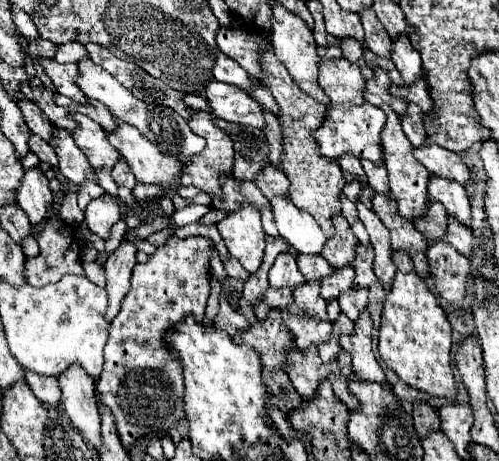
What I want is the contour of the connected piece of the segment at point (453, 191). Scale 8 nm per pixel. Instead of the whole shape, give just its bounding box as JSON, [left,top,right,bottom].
[428,175,472,225]

